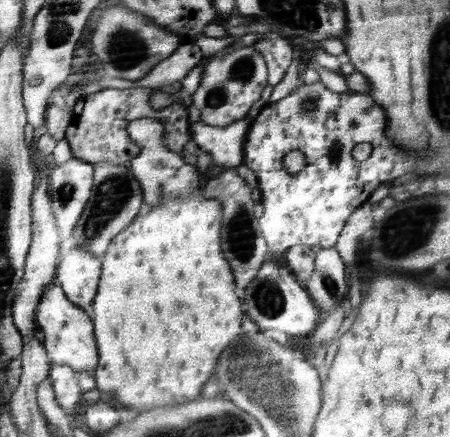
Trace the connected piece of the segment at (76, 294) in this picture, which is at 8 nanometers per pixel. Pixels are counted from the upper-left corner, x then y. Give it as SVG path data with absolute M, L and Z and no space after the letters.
M68 244L65 248L65 253L62 255L62 263L59 266L55 283L64 287L69 299L74 304L81 306L87 311L91 311L101 285L103 262L104 258L96 256L93 252L89 251L89 248Z

